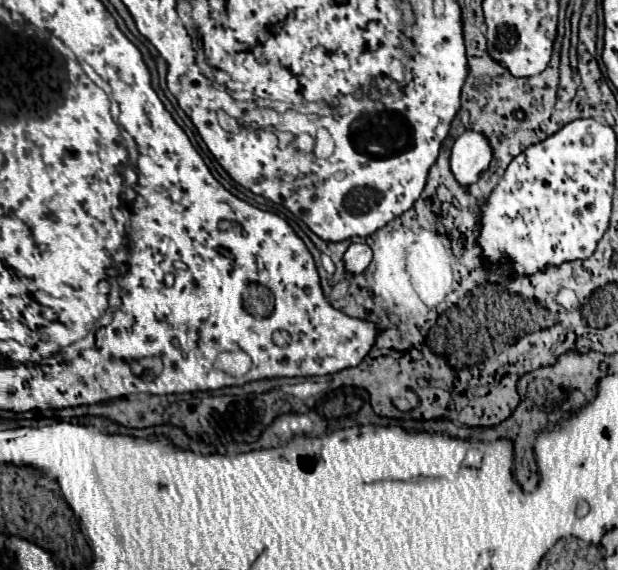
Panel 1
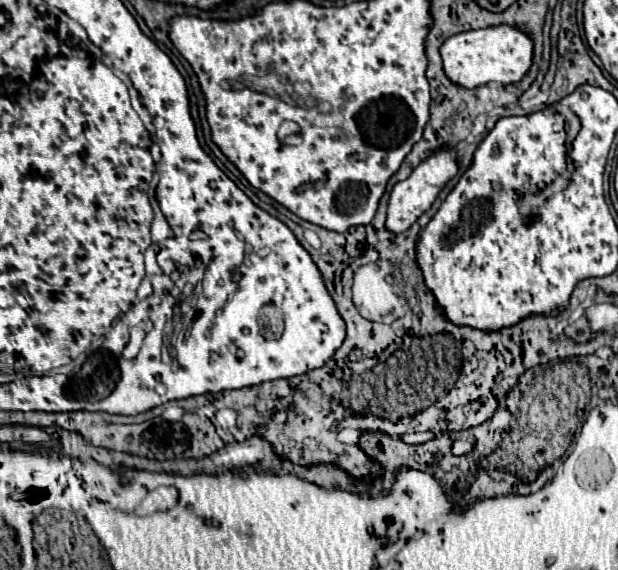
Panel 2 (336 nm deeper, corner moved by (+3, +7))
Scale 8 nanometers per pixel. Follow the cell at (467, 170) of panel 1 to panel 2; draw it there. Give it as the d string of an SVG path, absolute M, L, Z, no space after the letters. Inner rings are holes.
M441 148L439 152L435 152L431 158L427 158L425 162L421 162L407 180L397 182L389 194L389 202L387 202L387 220L385 220L385 228L393 234L401 234L405 232L423 212L429 210L429 206L435 202L439 190L457 174L457 162L455 162L455 152L449 148Z

